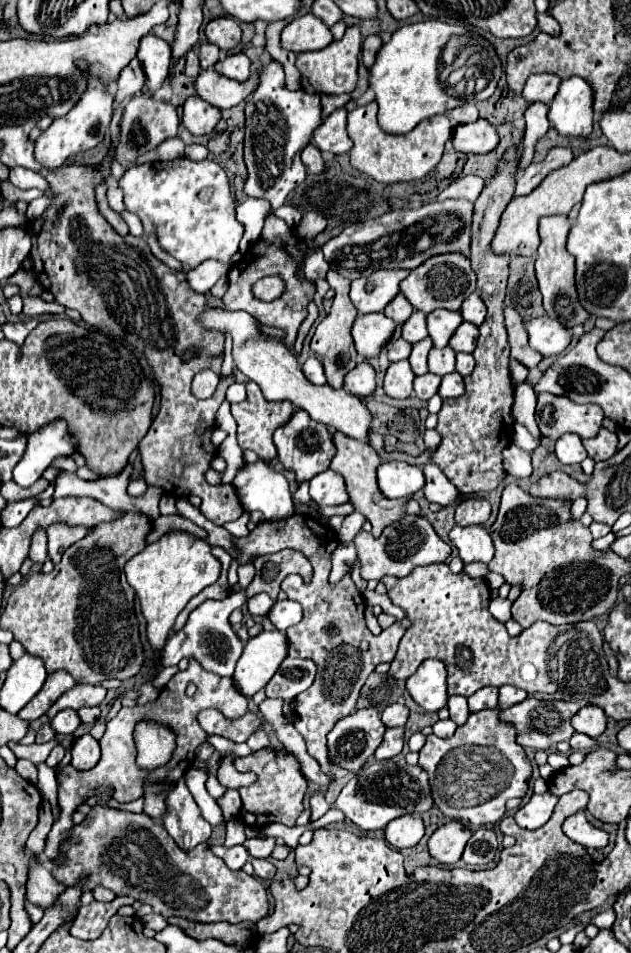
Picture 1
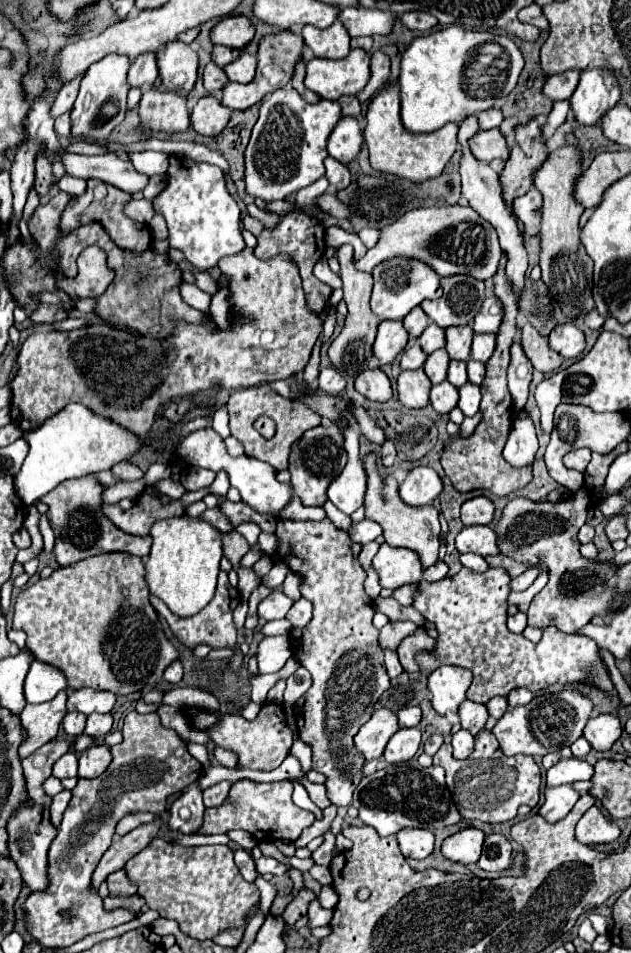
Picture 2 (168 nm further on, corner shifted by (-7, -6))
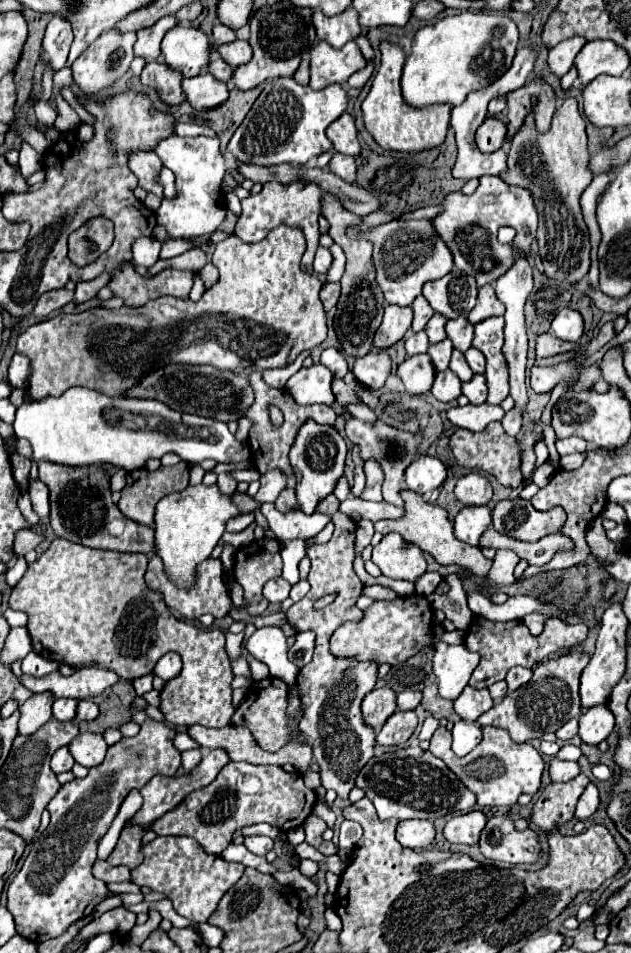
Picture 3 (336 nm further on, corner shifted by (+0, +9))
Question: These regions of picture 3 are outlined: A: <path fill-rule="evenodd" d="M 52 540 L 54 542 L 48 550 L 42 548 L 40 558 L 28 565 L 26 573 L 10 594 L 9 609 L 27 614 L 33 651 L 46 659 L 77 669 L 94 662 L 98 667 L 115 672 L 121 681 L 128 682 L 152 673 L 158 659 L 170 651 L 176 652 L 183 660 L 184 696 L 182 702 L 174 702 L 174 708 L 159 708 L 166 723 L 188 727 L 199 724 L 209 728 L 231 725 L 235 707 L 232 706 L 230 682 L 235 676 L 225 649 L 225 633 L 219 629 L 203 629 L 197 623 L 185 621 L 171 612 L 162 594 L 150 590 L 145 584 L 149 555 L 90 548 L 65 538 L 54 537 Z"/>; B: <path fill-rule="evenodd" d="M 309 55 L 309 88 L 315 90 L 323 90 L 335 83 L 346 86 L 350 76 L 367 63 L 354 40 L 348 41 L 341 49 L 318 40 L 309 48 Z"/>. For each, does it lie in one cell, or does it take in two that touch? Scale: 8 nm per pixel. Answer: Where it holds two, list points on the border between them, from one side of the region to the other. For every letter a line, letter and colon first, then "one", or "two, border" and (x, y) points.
A: one
B: one

